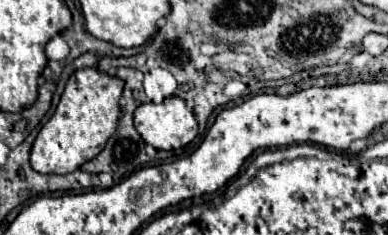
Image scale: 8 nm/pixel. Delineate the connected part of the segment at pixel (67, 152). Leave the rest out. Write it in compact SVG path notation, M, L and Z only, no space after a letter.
M83 67L75 71L61 95L61 101L51 119L41 127L31 147L31 167L39 173L71 173L83 163L99 155L107 139L115 133L119 121L119 99L123 93L123 81L97 67Z

